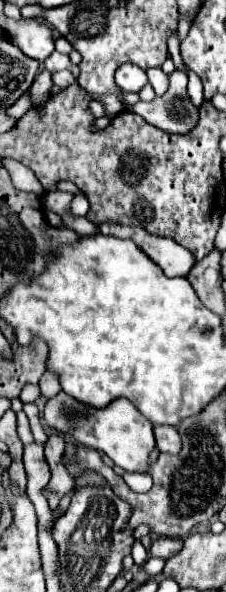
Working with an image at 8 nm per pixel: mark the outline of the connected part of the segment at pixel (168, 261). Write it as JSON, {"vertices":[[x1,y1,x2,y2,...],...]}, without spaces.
{"vertices":[[105,221,103,225,99,225,99,231,103,235,133,239,165,271,167,277,187,277,189,269,193,269,193,265,197,263,193,253,189,253,185,247,167,237,151,235,141,227,113,225,113,221]]}

